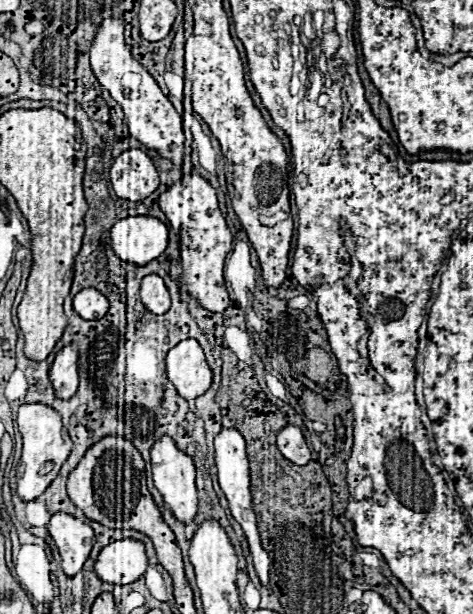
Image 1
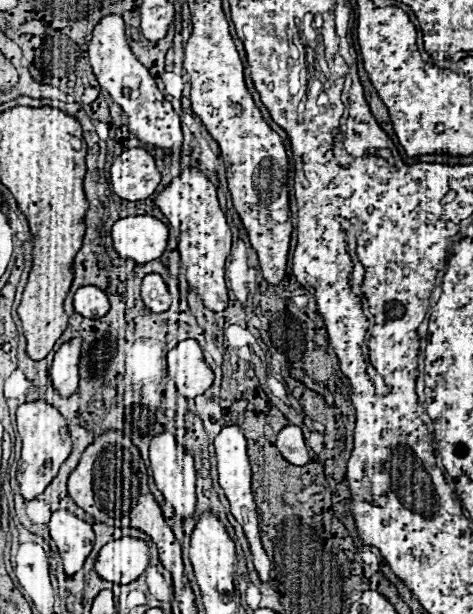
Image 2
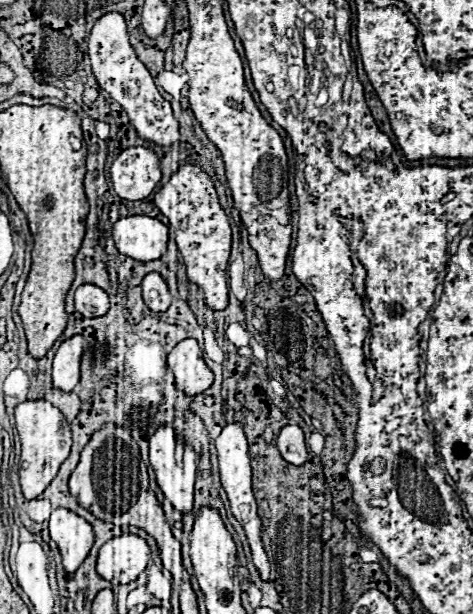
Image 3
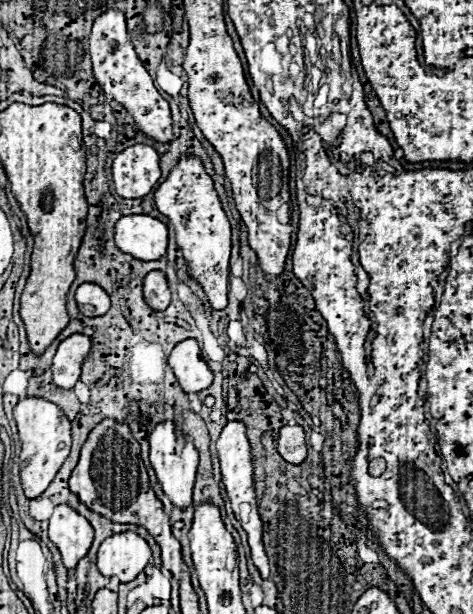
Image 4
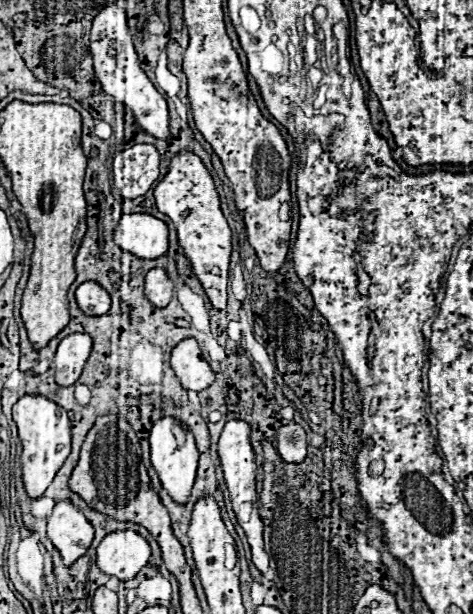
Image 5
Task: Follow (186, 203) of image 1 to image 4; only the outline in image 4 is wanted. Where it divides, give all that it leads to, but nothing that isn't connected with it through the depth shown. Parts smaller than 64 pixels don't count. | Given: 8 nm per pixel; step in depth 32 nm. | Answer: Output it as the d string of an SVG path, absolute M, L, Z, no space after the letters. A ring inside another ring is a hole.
M180 156L168 178L156 188L154 200L158 210L176 226L176 242L188 262L190 276L200 282L208 302L214 310L224 310L228 288L228 260L230 260L230 224L220 206L212 178L206 174L200 158Z

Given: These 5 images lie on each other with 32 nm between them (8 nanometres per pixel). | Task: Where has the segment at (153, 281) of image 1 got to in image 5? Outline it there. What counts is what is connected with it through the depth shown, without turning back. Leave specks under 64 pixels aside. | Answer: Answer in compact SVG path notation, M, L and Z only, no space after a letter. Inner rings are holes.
M152 268L146 274L146 294L148 294L148 300L154 306L164 308L172 298L172 288L174 288L174 284L172 284L172 280L170 280L166 270Z

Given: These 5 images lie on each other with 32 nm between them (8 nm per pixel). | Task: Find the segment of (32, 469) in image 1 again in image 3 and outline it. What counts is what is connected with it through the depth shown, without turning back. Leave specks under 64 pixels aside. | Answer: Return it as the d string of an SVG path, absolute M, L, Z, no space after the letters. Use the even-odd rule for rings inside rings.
M24 400L14 408L16 428L22 442L20 452L20 486L28 500L40 496L58 474L60 464L68 458L72 438L70 438L70 424L66 422L64 414L46 400Z

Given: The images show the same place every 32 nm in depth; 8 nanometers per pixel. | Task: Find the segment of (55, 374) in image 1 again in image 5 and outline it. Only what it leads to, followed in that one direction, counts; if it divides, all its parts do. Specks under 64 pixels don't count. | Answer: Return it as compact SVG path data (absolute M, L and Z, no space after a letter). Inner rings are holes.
M74 332L64 340L60 340L56 358L54 358L56 382L62 386L74 384L82 374L82 368L90 356L90 350L92 350L92 338L88 334Z

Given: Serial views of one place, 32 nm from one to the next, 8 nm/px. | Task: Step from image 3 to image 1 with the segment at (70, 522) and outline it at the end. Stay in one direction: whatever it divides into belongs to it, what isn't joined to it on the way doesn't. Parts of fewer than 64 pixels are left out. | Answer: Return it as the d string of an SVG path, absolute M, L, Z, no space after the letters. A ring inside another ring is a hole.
M56 512L48 522L48 532L58 546L64 572L68 576L78 574L96 542L94 530L66 512Z

